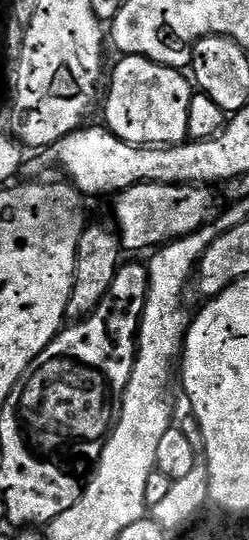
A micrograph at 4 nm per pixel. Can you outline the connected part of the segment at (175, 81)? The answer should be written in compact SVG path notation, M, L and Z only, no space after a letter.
M123 56L111 72L111 85L107 88L106 127L117 138L130 144L170 146L187 140L189 130L189 104L193 84L178 68L153 62L144 56Z

